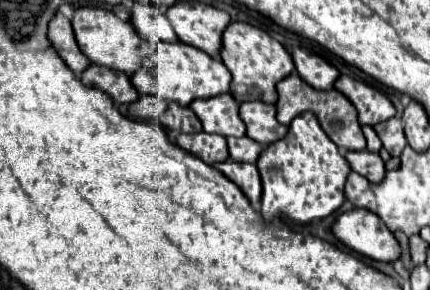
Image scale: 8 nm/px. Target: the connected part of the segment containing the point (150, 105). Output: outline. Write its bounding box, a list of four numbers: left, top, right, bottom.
[128,94,168,120]

